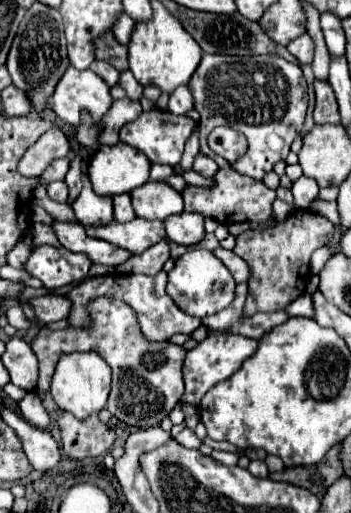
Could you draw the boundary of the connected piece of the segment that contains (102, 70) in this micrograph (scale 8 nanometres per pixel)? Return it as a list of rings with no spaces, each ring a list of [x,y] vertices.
[[[94,60],[94,62],[90,64],[90,70],[92,70],[94,74],[98,74],[108,86],[114,86],[114,84],[118,82],[118,76],[120,76],[120,72],[114,70],[114,66],[110,66],[110,64],[102,62],[102,60]]]

